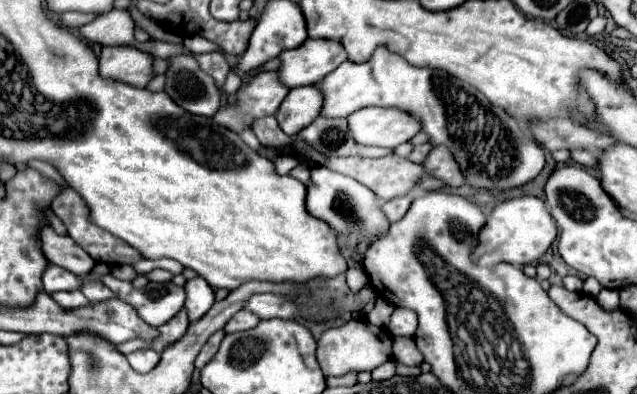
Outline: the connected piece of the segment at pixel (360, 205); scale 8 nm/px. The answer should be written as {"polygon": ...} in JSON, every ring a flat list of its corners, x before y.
{"polygon":[[322,166,312,170,312,180,308,184,308,196,306,196,306,208,312,216,328,222,336,230,336,234,344,238,344,242,348,244,346,254,352,254,352,246,356,246,360,238,368,238,368,244,372,244,374,240,380,240,380,236,384,236,390,226,388,218,384,218,382,202,376,198,372,190,368,190,364,184,356,182,350,176,332,172]]}

